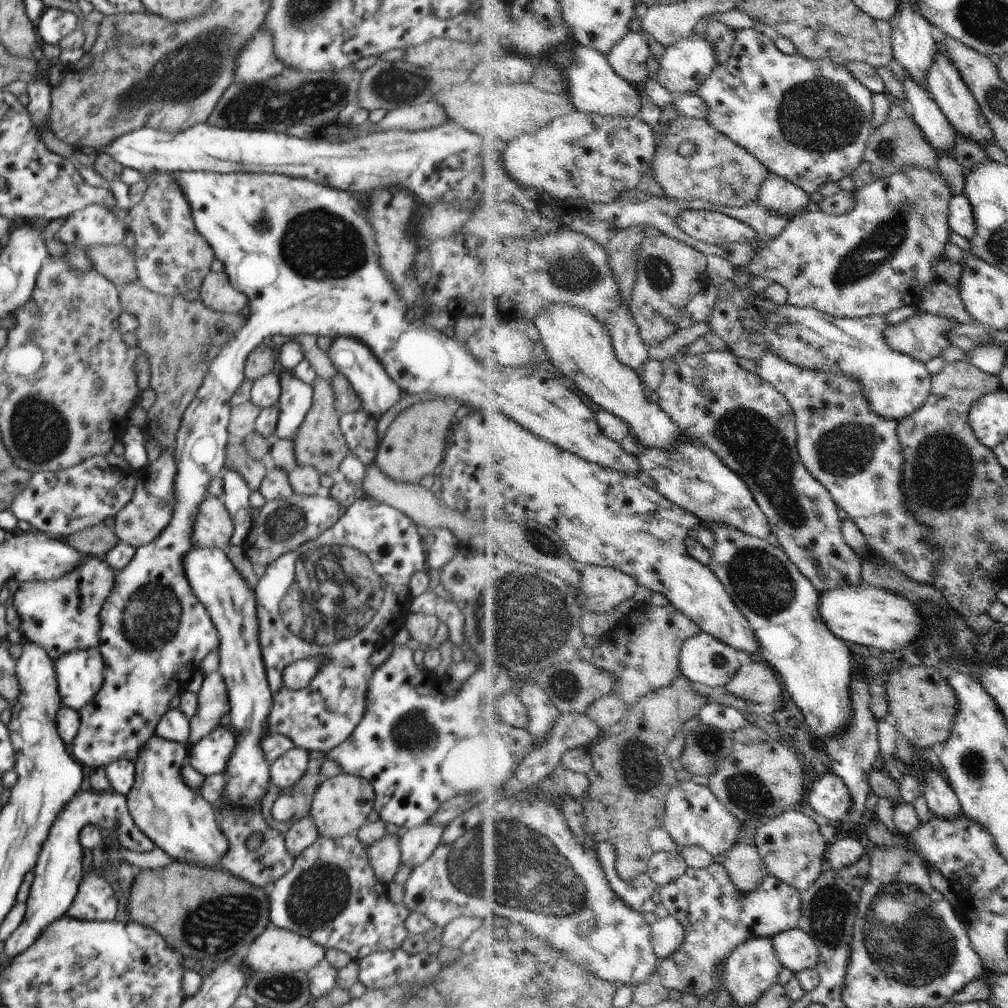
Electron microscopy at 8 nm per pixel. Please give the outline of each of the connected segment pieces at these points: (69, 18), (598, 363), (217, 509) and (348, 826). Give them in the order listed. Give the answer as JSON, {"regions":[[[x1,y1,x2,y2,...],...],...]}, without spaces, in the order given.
{"regions":[[[46,8,36,29,45,43,58,45,61,38,80,28,80,18,74,12]],[[570,304,552,306,552,310,536,318,535,324,534,332,544,342,551,357,550,363,566,376,570,376,580,390,602,409,626,419,632,426,633,435,641,450,646,447,658,450,678,448,682,428,660,403,654,404,650,400,649,390,640,376,640,370,634,370,619,358,611,330,608,330,606,324,600,322,592,312]],[[208,495,196,514,192,547,219,548,227,552,234,534,233,520,219,497]],[[339,773,322,781,315,790,309,816,316,824,319,836,336,840,356,834,367,821,367,816,373,809,374,799,374,789,368,780,352,774]]]}

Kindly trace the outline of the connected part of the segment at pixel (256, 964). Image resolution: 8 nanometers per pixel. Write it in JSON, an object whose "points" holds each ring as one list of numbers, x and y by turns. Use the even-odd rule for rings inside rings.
{"points":[[266,928,244,952,244,964,248,966,249,973,291,973,308,972,319,962,325,959,325,948,316,944,311,938,300,936,292,930,282,928]]}

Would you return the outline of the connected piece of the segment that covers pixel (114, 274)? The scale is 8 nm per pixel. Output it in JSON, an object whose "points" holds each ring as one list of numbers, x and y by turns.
{"points":[[122,243,110,246,87,247,88,258,92,258,92,268,103,274,119,289,132,282,138,282,136,256,133,249]]}

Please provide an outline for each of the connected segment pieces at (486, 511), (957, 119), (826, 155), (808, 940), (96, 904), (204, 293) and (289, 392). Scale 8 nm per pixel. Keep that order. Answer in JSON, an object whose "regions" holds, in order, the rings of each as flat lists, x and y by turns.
{"regions":[[[478,412,462,418,456,428,458,432,450,432,443,462,437,471,437,488,444,506,458,510,460,514,465,512,475,521,480,517,488,521,508,518,510,522,518,520,522,524,524,518,536,518,562,536,576,560,586,565,613,566,623,570,654,594,666,594,674,606,699,623,706,633,745,651,749,658,762,658,760,639,747,615,736,606,735,599,712,567,694,558,688,550,690,530,704,526,696,514,678,506,658,489,646,486,635,474,590,462,542,438,504,412]],[[937,52,938,56,934,58,932,66,928,68,928,90,934,102,938,104,938,108,942,114,946,116,946,120,952,124,955,132,960,134,960,138,968,138,972,142,978,142,978,146,986,150,988,142,996,142,990,124,987,122,987,117,983,114,982,108,976,102,971,89,967,83,963,81,959,67,955,63,948,60,948,56]],[[752,28,742,29,738,33,735,49,730,60,727,63,718,65,715,73,705,83,701,84,698,93,708,100,708,106,710,106,710,112,712,112,709,120,718,130,722,130,724,134,728,134,730,138,734,138,736,142,740,143,740,146,750,150,772,173,778,174,782,178,787,178,788,182,804,188,804,190,808,191,808,194,819,192,818,190,822,188,823,184,840,182,842,178,853,175,855,170,860,168,868,150,869,142,875,132,872,127,872,120,874,120,874,92,864,82,857,79,855,74,852,74,850,68,843,64,843,59,812,60,811,58,806,58,802,53,787,55,786,52,779,49,777,41]],[[798,926,784,931,774,937,774,942,780,962,794,974,818,968,820,950,812,935,803,928]],[[88,873,79,882,76,896,66,915,82,921,110,922,119,919,118,912,114,890,106,879]],[[210,271,200,286,200,296,210,310,222,314,241,313,248,304,248,296,232,286,225,271]],[[284,370,279,376,282,394,280,394,280,416,274,438,293,439,312,404,313,386,294,376,292,370]]]}

